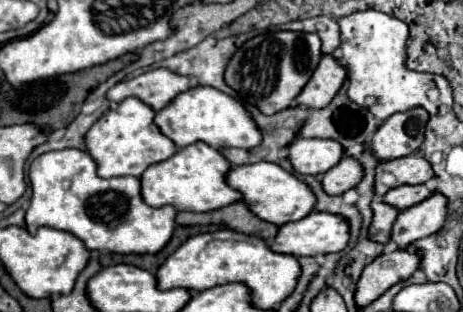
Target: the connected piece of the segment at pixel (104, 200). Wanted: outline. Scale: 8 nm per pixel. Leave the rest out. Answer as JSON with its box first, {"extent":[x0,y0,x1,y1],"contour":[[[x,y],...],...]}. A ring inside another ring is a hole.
{"extent":[25,149,177,253],"contour":[[[63,149],[39,155],[29,167],[29,181],[31,181],[31,207],[25,215],[25,229],[35,233],[37,227],[53,227],[59,231],[73,233],[77,239],[85,243],[89,251],[111,251],[111,253],[157,253],[161,251],[173,235],[175,229],[175,215],[177,211],[171,205],[163,205],[159,209],[149,207],[141,199],[141,187],[137,177],[111,177],[101,179],[97,177],[97,165],[87,151],[77,149]]]}

